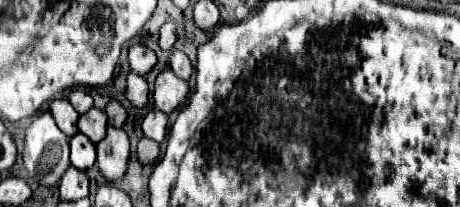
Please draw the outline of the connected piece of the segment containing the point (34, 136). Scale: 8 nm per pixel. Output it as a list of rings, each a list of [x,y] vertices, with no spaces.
[[[50,112],[36,116],[26,128],[24,150],[20,156],[28,174],[42,186],[56,186],[70,168],[68,138],[56,130]]]

